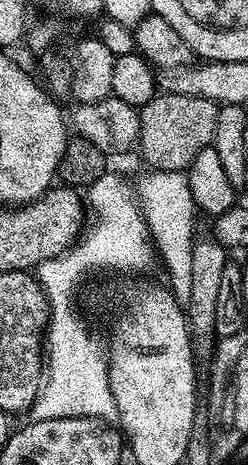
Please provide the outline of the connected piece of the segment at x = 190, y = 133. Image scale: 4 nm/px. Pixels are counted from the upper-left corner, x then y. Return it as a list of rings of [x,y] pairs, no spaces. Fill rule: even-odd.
[[[157,94],[139,109],[140,128],[136,141],[141,158],[152,170],[185,171],[202,148],[211,145],[214,130],[217,128],[219,107],[208,99],[170,94]]]

